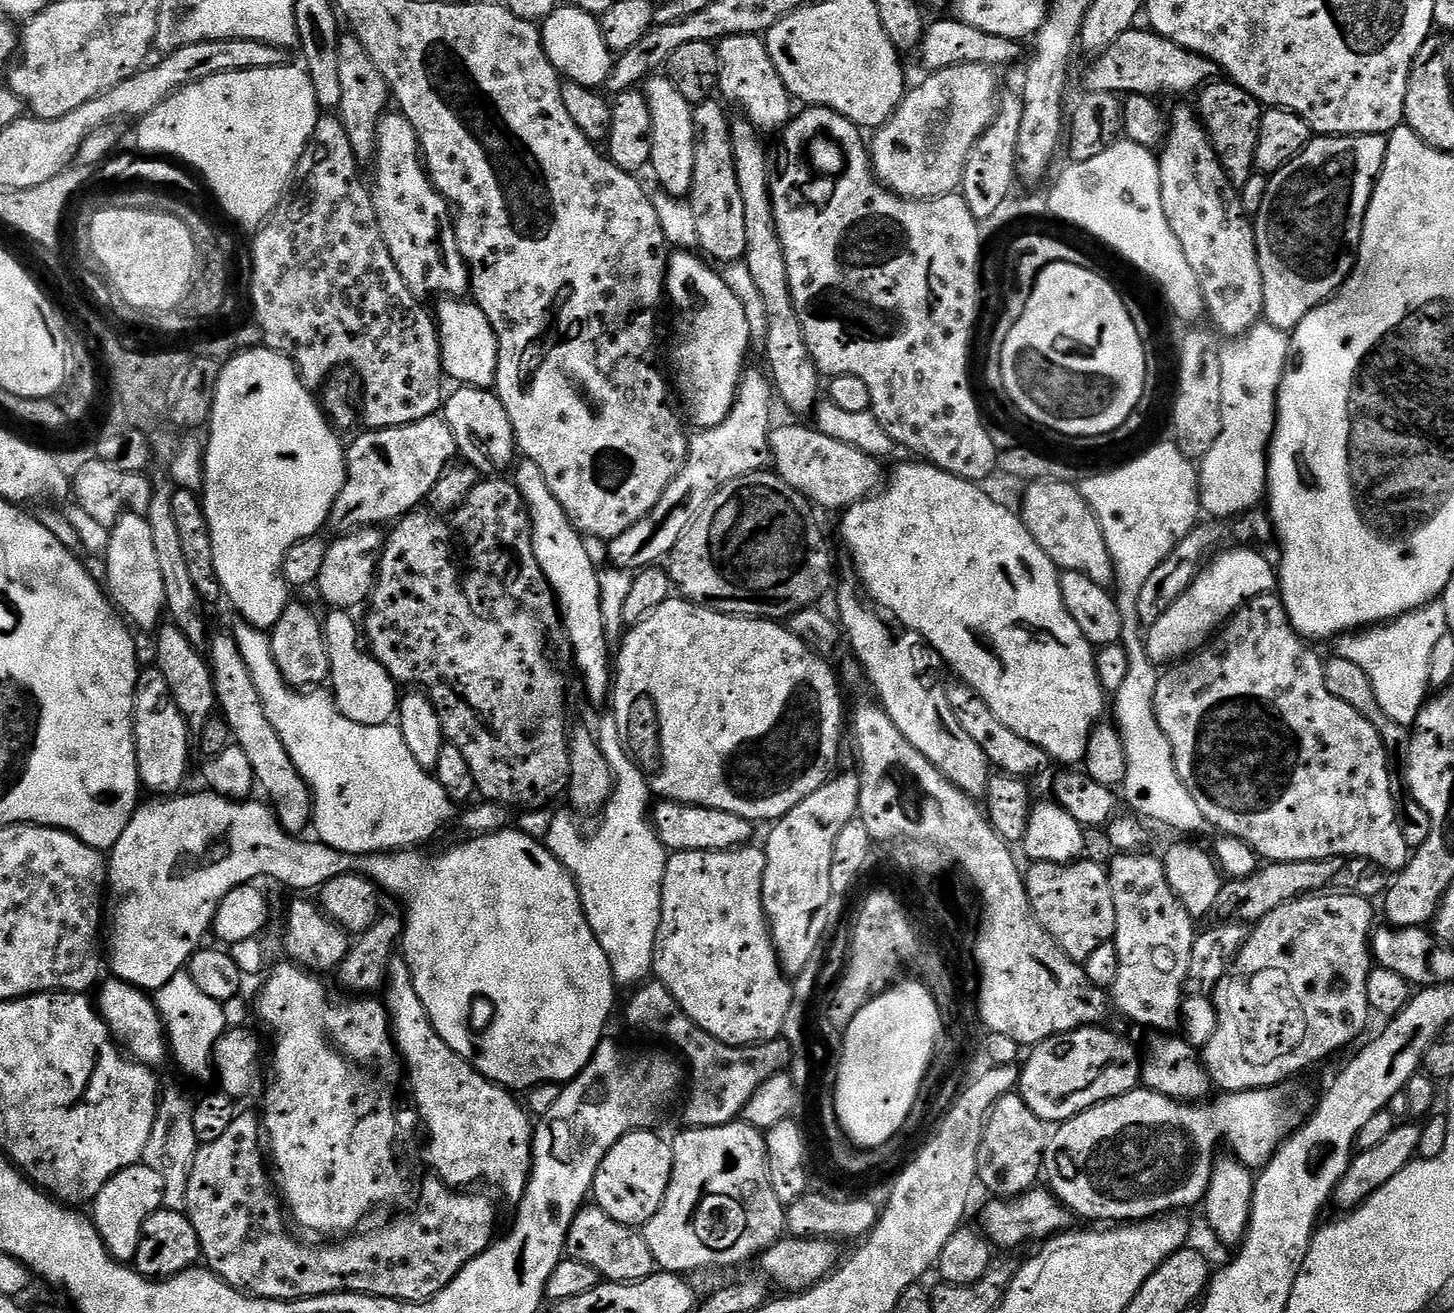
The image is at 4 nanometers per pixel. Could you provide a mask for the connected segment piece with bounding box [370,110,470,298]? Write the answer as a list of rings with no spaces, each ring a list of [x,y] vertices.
[[[389,111],[378,122],[375,164],[376,177],[370,180],[372,201],[382,238],[386,238],[398,274],[402,274],[406,286],[417,298],[463,297],[469,291],[470,277],[468,265],[458,250],[453,213],[428,177],[414,126],[399,111]]]

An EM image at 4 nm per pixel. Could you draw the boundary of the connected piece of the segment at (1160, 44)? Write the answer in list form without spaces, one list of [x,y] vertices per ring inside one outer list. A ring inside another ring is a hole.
[[[1134,26],[1129,32],[1124,32],[1119,36],[1112,45],[1099,53],[1096,60],[1088,68],[1088,73],[1084,76],[1084,88],[1090,92],[1115,92],[1124,96],[1150,96],[1161,98],[1167,92],[1177,92],[1178,95],[1184,96],[1187,92],[1195,93],[1206,84],[1211,84],[1221,75],[1220,67],[1210,58],[1202,54],[1194,54],[1166,38],[1162,38],[1158,33],[1145,30],[1139,32],[1139,27]]]

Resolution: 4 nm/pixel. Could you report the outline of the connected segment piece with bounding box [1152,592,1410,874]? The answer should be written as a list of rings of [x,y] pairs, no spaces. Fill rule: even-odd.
[[[1267,592],[1256,596],[1253,600],[1245,602],[1199,652],[1173,663],[1167,670],[1160,672],[1160,681],[1154,690],[1152,703],[1158,726],[1162,726],[1166,738],[1172,743],[1178,774],[1186,790],[1194,794],[1194,802],[1198,802],[1198,807],[1209,825],[1213,829],[1221,828],[1219,831],[1223,835],[1249,844],[1257,857],[1277,864],[1329,860],[1335,856],[1357,856],[1374,862],[1389,874],[1401,872],[1408,864],[1410,849],[1406,838],[1402,838],[1402,830],[1396,817],[1398,800],[1395,795],[1392,797],[1392,772],[1388,769],[1390,749],[1385,746],[1378,730],[1365,716],[1358,714],[1354,706],[1342,702],[1342,698],[1334,698],[1334,694],[1326,690],[1324,660],[1311,647],[1315,648],[1294,630],[1286,614],[1286,606],[1279,595]]]

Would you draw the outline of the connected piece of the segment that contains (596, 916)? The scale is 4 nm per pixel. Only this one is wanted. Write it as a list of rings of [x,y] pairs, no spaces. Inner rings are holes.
[[[604,714],[598,728],[600,749],[610,766],[614,783],[612,797],[602,809],[599,817],[600,825],[592,837],[583,836],[576,825],[577,817],[571,811],[560,812],[548,824],[546,843],[558,862],[562,862],[568,873],[574,878],[576,889],[580,891],[580,901],[584,907],[586,918],[602,946],[606,950],[606,958],[610,962],[612,979],[617,985],[632,984],[639,986],[653,975],[652,959],[656,949],[656,935],[660,925],[660,903],[662,902],[662,886],[668,865],[669,849],[658,838],[656,829],[650,819],[650,805],[654,797],[648,790],[648,783],[642,770],[633,762],[628,749],[624,747],[622,738],[618,734],[618,722],[611,714]]]

